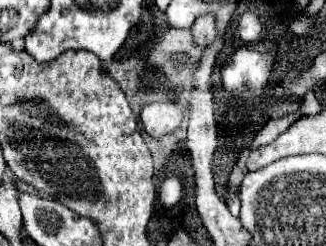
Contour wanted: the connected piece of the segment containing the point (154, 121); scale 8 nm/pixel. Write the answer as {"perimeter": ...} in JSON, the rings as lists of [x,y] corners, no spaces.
{"perimeter":[[[179,100],[163,102],[163,104],[161,102],[147,104],[141,112],[141,124],[147,134],[159,138],[163,134],[175,132],[183,122],[183,116],[187,110],[189,110],[189,104],[183,104]]]}

